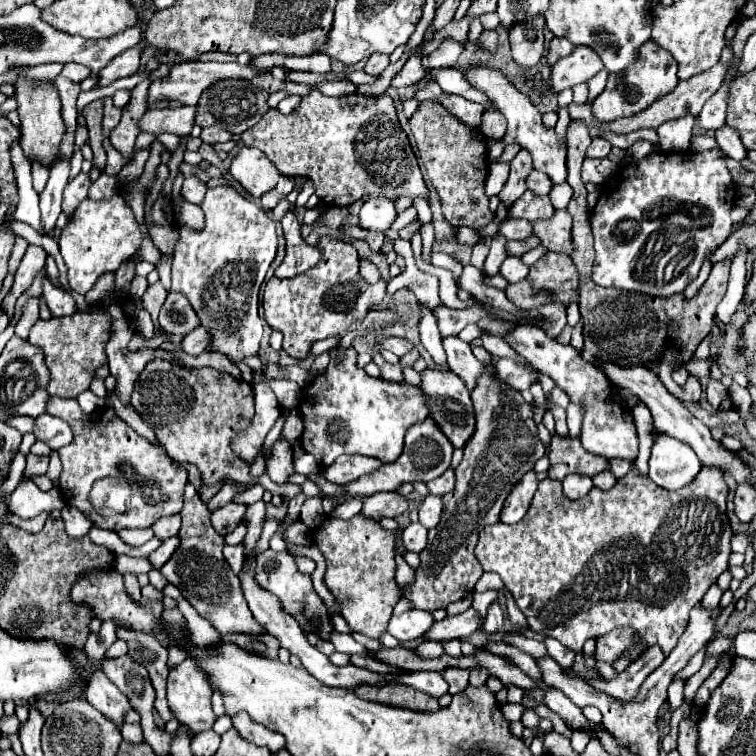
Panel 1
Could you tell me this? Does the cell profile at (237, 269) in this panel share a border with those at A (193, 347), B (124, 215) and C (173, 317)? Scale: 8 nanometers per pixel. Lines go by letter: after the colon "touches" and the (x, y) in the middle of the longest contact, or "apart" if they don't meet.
A: touches (208, 332)
B: apart
C: touches (189, 303)

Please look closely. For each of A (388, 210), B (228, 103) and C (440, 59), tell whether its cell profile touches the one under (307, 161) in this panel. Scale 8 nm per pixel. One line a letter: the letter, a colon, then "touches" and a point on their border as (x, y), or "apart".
A: touches (380, 195)
B: touches (255, 124)
C: apart

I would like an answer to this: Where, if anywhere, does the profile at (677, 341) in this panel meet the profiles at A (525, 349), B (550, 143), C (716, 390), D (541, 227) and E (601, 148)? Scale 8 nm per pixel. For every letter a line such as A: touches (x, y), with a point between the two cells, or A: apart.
A: touches (587, 361)
B: touches (566, 159)
C: apart
D: touches (572, 230)
E: touches (588, 147)

